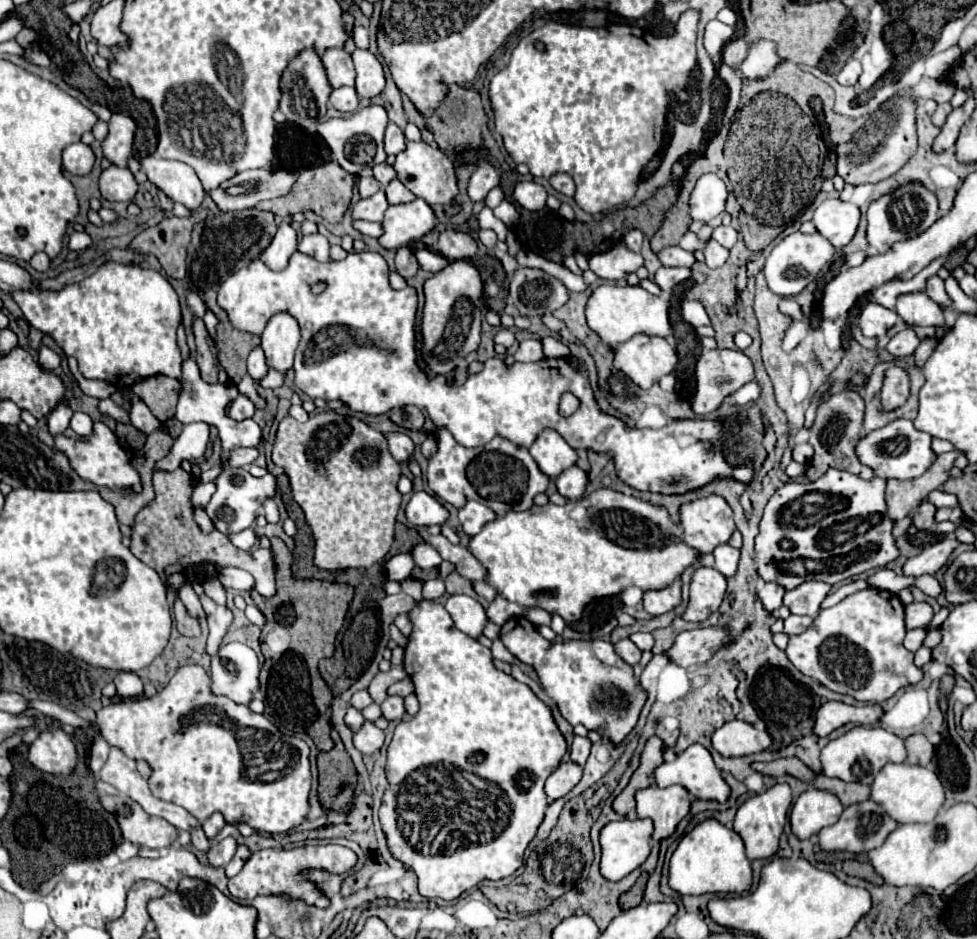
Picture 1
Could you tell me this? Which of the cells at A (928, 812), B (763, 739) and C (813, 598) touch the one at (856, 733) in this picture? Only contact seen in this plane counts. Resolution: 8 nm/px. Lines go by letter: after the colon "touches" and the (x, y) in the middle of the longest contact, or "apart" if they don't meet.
A: touches (883, 766)
B: apart
C: apart

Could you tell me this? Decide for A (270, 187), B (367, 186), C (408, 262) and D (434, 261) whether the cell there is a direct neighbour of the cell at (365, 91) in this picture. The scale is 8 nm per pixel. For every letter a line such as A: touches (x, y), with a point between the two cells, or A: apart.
A: apart
B: apart
C: apart
D: apart

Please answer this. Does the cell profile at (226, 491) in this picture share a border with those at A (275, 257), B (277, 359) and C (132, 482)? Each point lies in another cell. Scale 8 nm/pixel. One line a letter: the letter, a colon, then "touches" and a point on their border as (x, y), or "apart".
A: apart
B: apart
C: apart

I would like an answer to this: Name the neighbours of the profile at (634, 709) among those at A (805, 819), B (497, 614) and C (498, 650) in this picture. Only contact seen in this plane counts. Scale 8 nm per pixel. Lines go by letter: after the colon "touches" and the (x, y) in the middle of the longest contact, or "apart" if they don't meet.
A: apart
B: touches (511, 618)
C: touches (507, 648)

